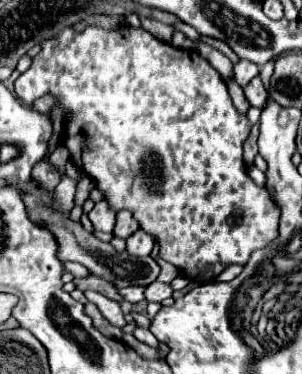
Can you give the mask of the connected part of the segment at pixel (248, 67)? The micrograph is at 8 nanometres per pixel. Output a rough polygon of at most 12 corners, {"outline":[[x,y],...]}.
{"outline":[[239,61],[233,67],[237,85],[245,87],[255,75],[257,65]]}

